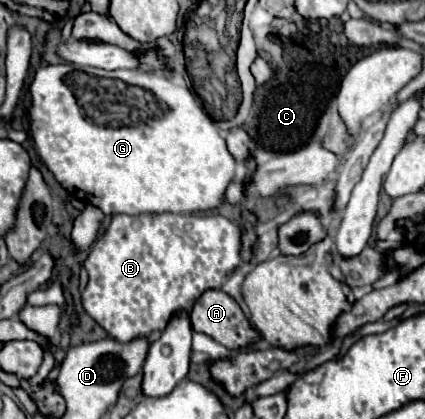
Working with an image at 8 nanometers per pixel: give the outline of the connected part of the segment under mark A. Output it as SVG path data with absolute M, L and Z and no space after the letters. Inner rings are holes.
M206 291L192 307L190 311L190 323L192 329L198 333L204 333L208 337L212 337L214 341L218 341L220 345L228 347L228 349L240 349L240 347L248 347L252 343L258 341L258 331L250 325L250 321L246 319L246 315L242 313L240 305L224 291Z

